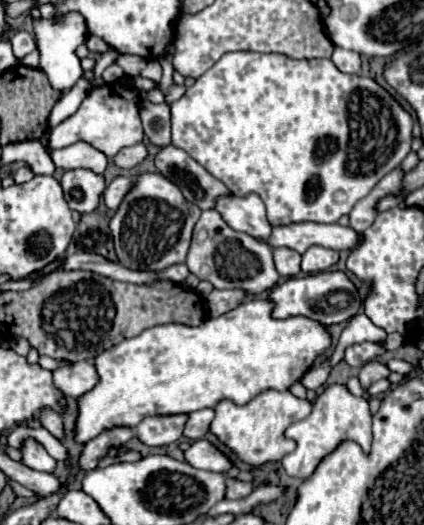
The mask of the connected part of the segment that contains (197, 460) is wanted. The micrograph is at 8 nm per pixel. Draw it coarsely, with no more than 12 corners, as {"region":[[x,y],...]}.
{"region":[[196,440],[184,452],[194,468],[222,472],[230,460],[208,440]]}

